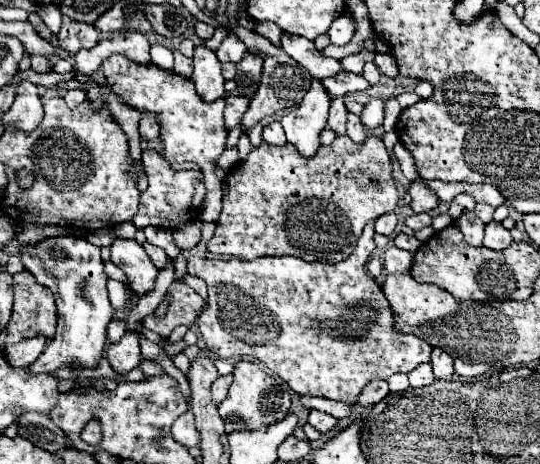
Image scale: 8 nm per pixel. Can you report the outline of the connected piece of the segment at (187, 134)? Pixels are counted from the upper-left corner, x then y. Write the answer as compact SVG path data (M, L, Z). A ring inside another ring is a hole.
M110 56L102 62L102 72L116 96L122 98L124 104L132 106L140 114L152 112L156 122L160 124L160 142L164 148L164 158L170 164L176 162L194 162L206 176L204 184L206 195L200 207L202 222L217 222L222 209L222 180L214 174L214 162L224 152L226 128L222 126L222 110L224 98L206 104L198 98L194 82L182 78L176 72L168 72L158 68L156 64L136 64L126 56Z

